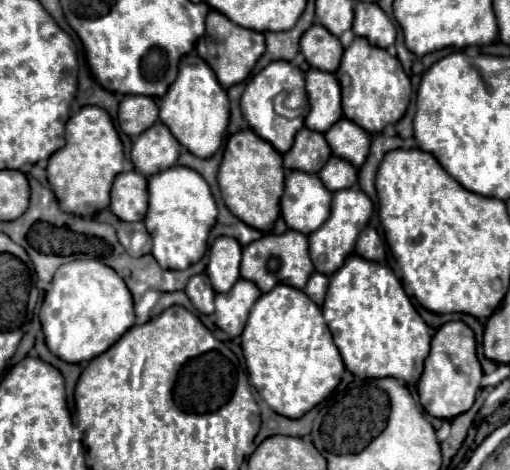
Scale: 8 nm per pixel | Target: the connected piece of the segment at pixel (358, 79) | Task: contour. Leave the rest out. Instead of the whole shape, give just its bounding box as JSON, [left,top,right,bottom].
[335,38,411,134]

